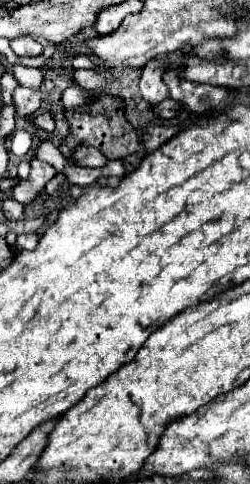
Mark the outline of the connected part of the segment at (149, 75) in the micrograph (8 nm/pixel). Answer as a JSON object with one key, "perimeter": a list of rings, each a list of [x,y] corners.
{"perimeter":[[[149,61],[143,67],[143,75],[141,75],[141,95],[149,105],[157,105],[161,103],[165,97],[169,97],[169,91],[161,79],[165,67],[171,65],[169,61]]]}

